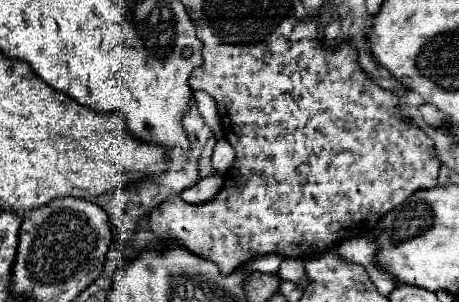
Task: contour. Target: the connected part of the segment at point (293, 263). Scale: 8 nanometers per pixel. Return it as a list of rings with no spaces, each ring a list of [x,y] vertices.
[[[284,258],[282,264],[280,264],[280,270],[278,270],[278,276],[282,280],[292,280],[292,282],[298,282],[302,286],[308,284],[308,278],[304,274],[304,262],[298,262],[294,258]]]

